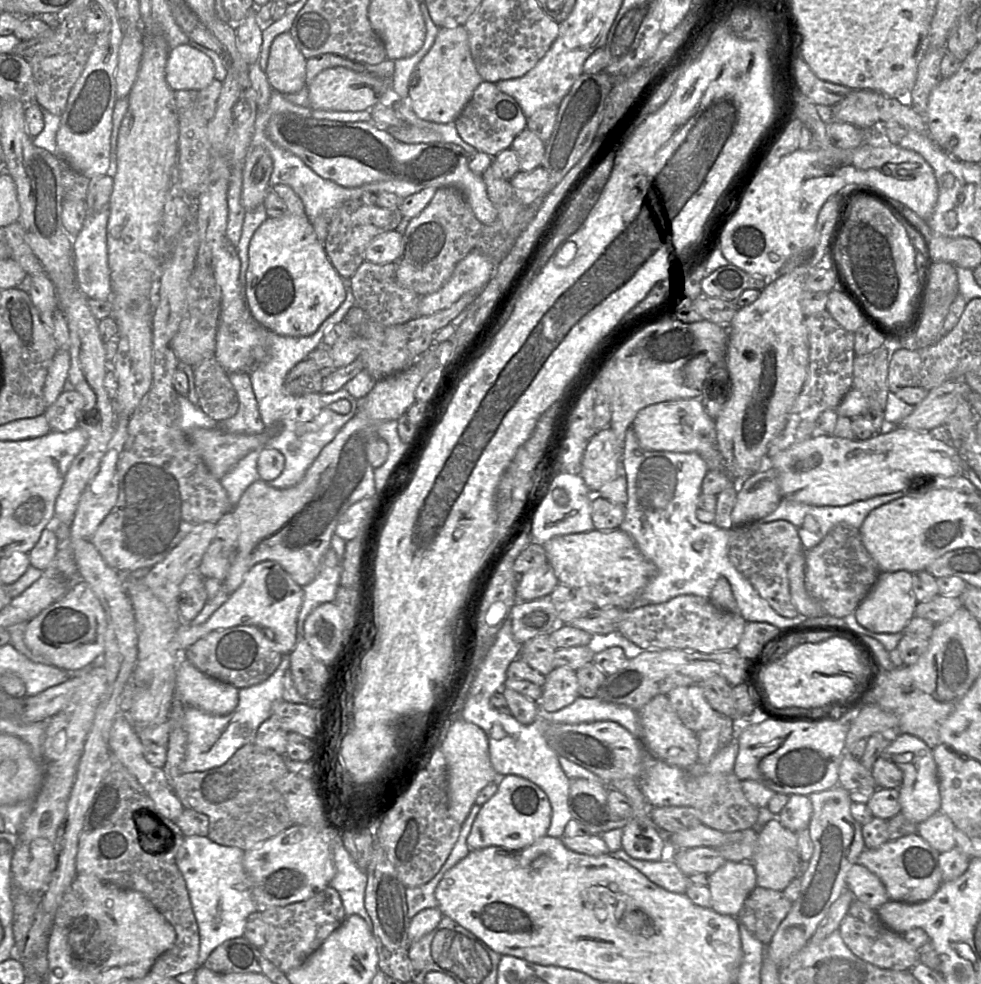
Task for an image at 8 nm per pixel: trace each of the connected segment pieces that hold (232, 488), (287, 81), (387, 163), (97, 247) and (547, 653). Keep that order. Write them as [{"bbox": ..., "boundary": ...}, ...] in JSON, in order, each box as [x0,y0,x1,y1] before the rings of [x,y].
[{"bbox":[220,450,260,507],"boundary":[[[254,450],[241,458],[220,480],[233,507],[239,502],[245,490],[260,480],[257,461],[260,450]]]},{"bbox":[265,32,306,95],"boundary":[[[289,32],[279,34],[271,44],[265,71],[272,89],[288,95],[306,88],[306,60]]]},{"bbox":[267,114,497,225],"boundary":[[[295,114],[274,115],[267,125],[269,139],[279,147],[298,156],[317,175],[345,188],[357,188],[368,183],[381,181],[406,181],[422,188],[454,187],[465,196],[475,217],[482,225],[492,224],[497,211],[487,195],[482,174],[475,174],[469,168],[469,156],[460,146],[452,143],[405,144],[397,141],[386,130],[373,122],[336,122],[303,118]]]},{"bbox":[73,207,112,300],"boundary":[[[108,207],[97,213],[87,215],[82,230],[73,239],[73,257],[77,287],[89,299],[111,300],[112,296],[107,250],[108,218]]]},{"bbox":[519,633,556,676],"boundary":[[[549,633],[541,634],[522,644],[519,657],[530,667],[546,676],[555,668],[555,651],[556,648]]]}]

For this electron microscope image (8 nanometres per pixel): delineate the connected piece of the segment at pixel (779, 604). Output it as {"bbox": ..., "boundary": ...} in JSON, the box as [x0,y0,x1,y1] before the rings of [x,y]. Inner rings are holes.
{"bbox":[728,520,802,618],"boundary":[[[784,520],[733,526],[728,541],[728,556],[735,568],[779,615],[786,618],[798,615],[791,600],[788,566],[794,555],[801,550],[802,543],[796,527]]]}

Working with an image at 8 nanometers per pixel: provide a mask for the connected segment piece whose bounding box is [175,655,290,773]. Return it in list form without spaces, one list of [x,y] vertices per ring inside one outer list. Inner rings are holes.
[[[282,655],[279,666],[268,679],[260,684],[239,689],[238,705],[233,712],[227,715],[211,714],[177,702],[175,707],[178,707],[178,717],[187,737],[181,772],[194,773],[220,767],[239,748],[247,744],[254,744],[258,728],[271,716],[273,703],[282,699],[283,677],[289,667],[289,655]]]

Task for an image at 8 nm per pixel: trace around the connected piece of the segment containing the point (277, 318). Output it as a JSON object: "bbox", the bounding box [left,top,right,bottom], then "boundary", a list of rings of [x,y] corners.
{"bbox":[245,184,348,337],"boundary":[[[285,184],[275,185],[271,189],[285,202],[290,213],[280,218],[267,218],[251,238],[245,284],[247,301],[254,318],[268,331],[287,337],[309,336],[345,301],[348,281],[340,277],[332,266],[295,191]]]}

